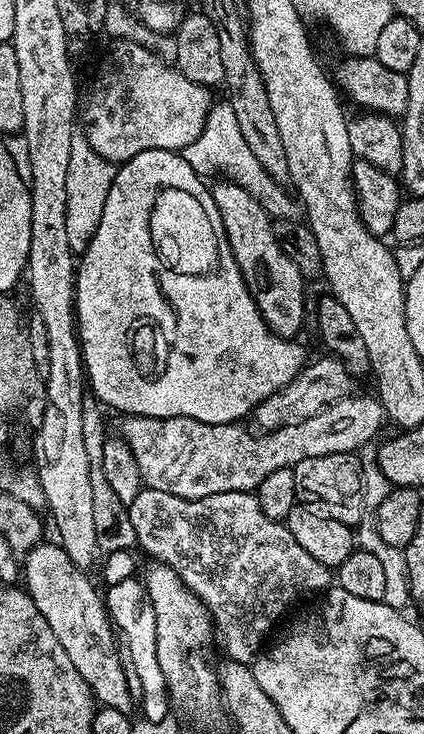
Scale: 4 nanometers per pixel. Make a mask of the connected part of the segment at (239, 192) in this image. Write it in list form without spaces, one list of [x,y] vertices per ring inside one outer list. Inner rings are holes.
[[[222,180],[221,184],[211,185],[212,197],[214,206],[218,206],[218,214],[222,214],[222,226],[242,278],[271,332],[285,338],[299,337],[300,327],[304,324],[306,277],[282,250],[279,240],[274,238],[273,219],[267,210],[235,180]]]

